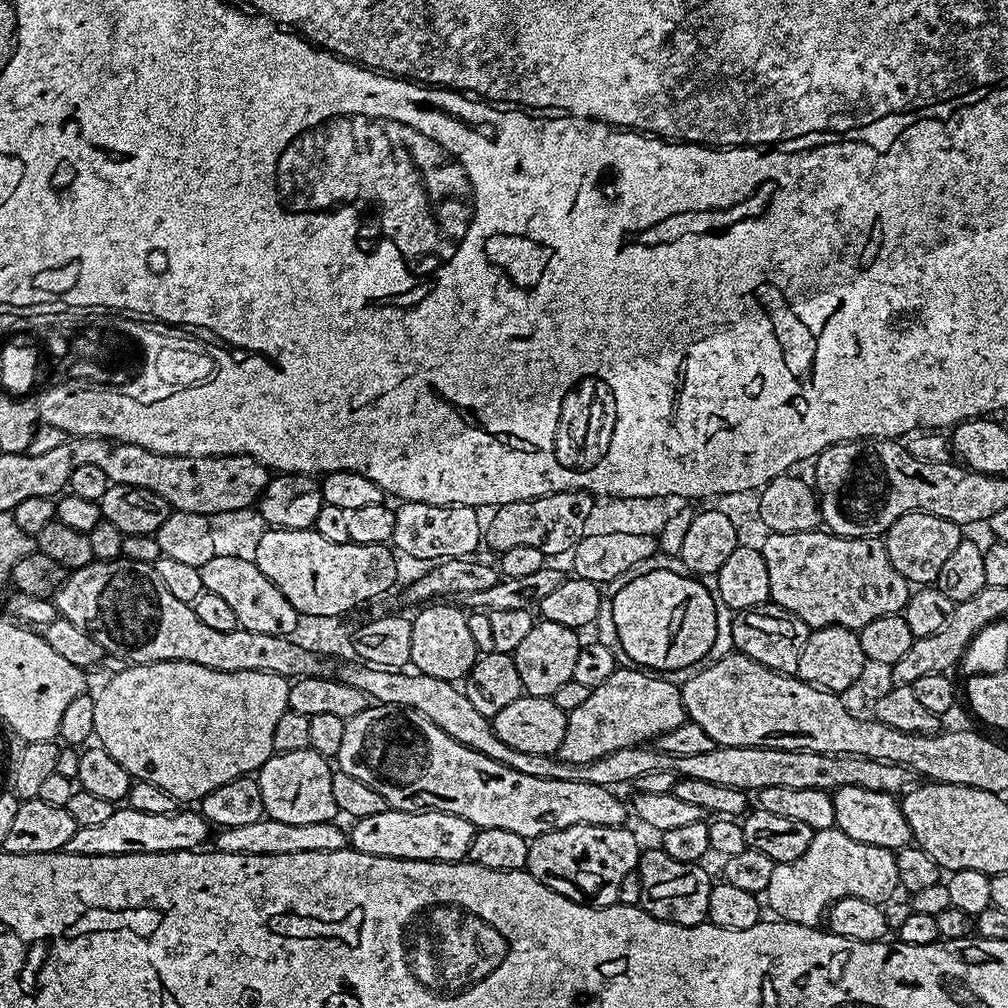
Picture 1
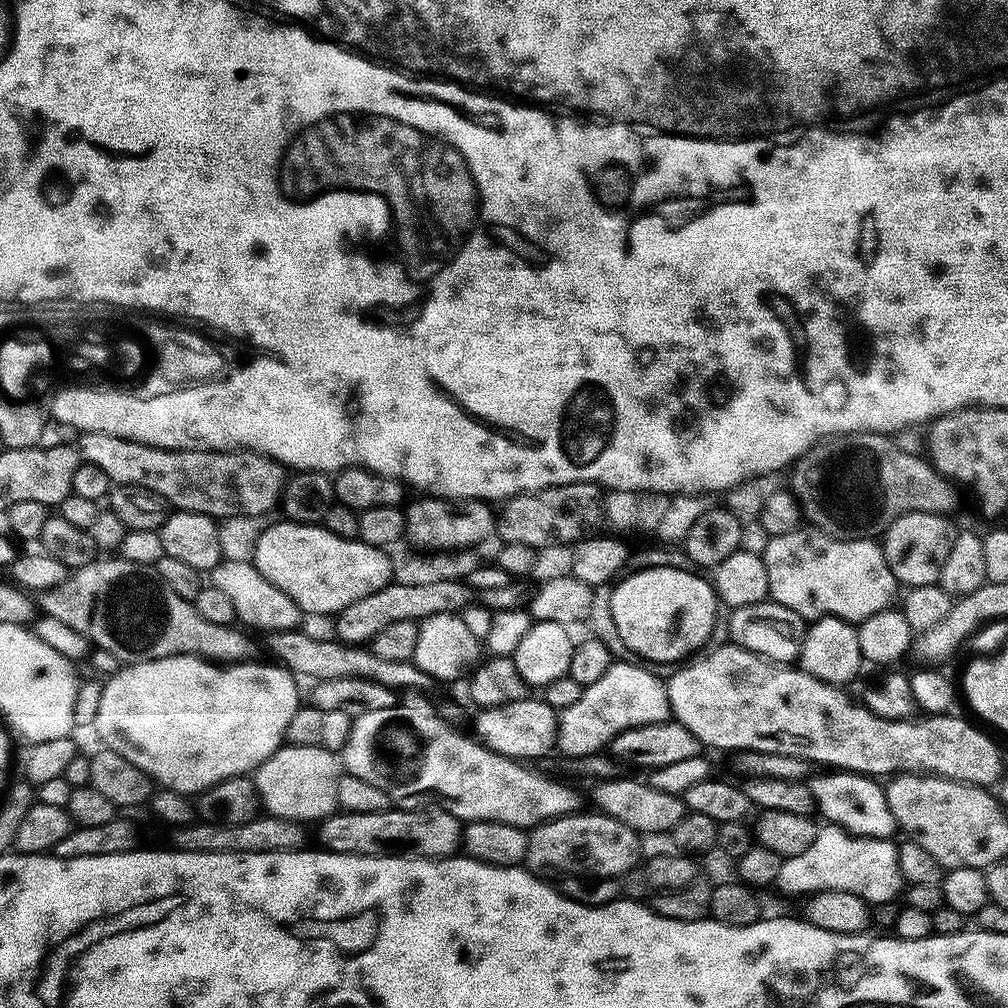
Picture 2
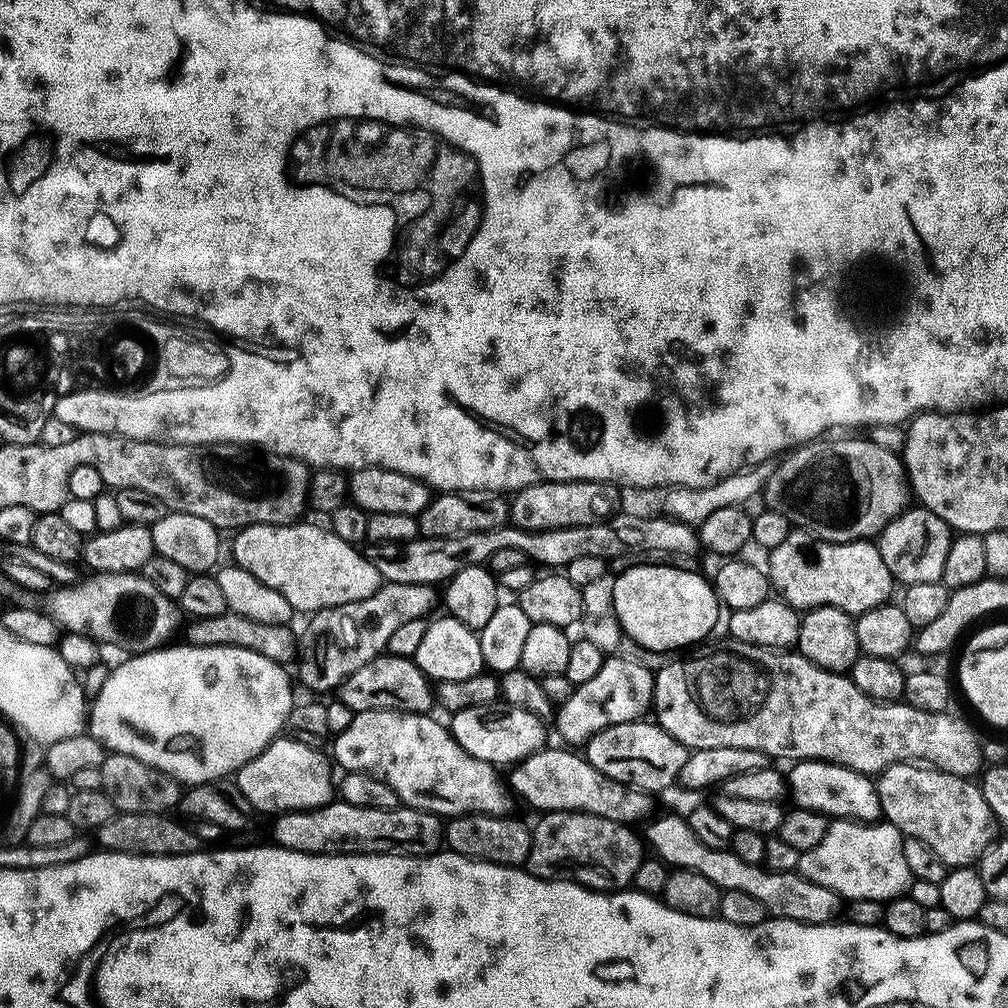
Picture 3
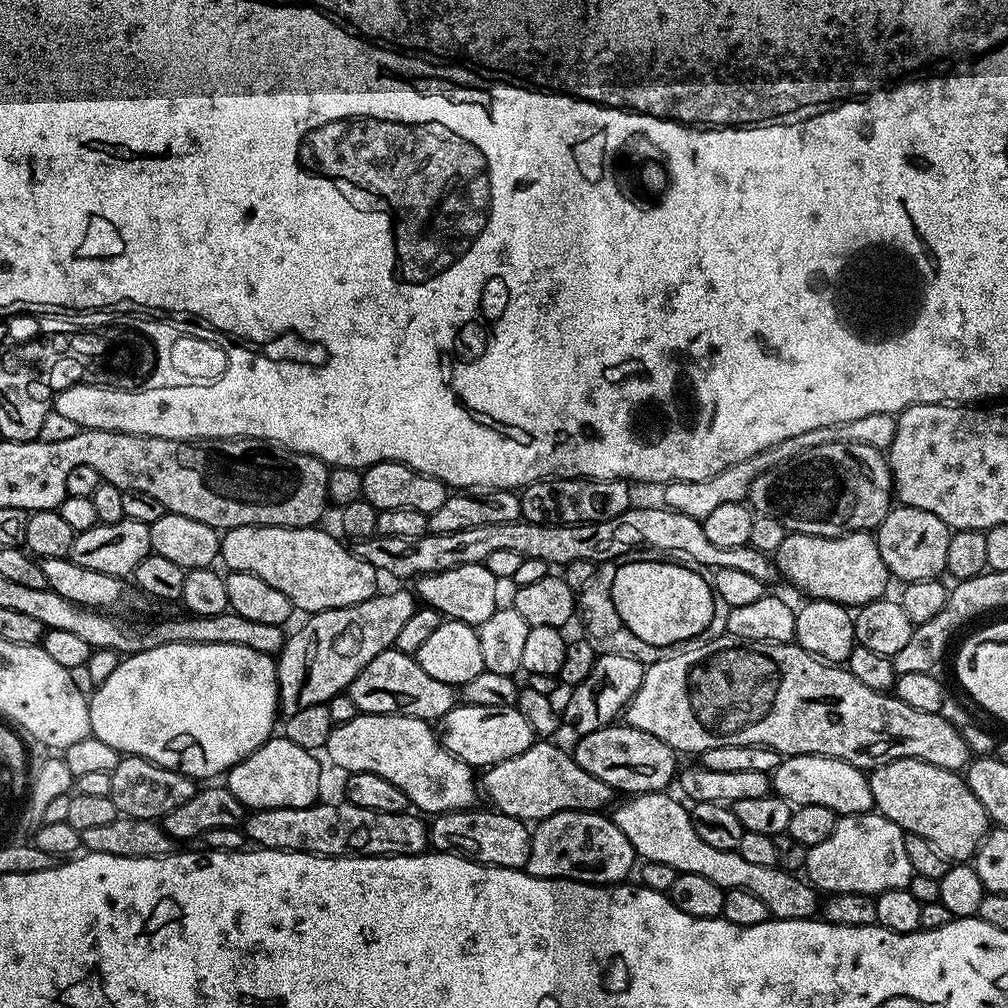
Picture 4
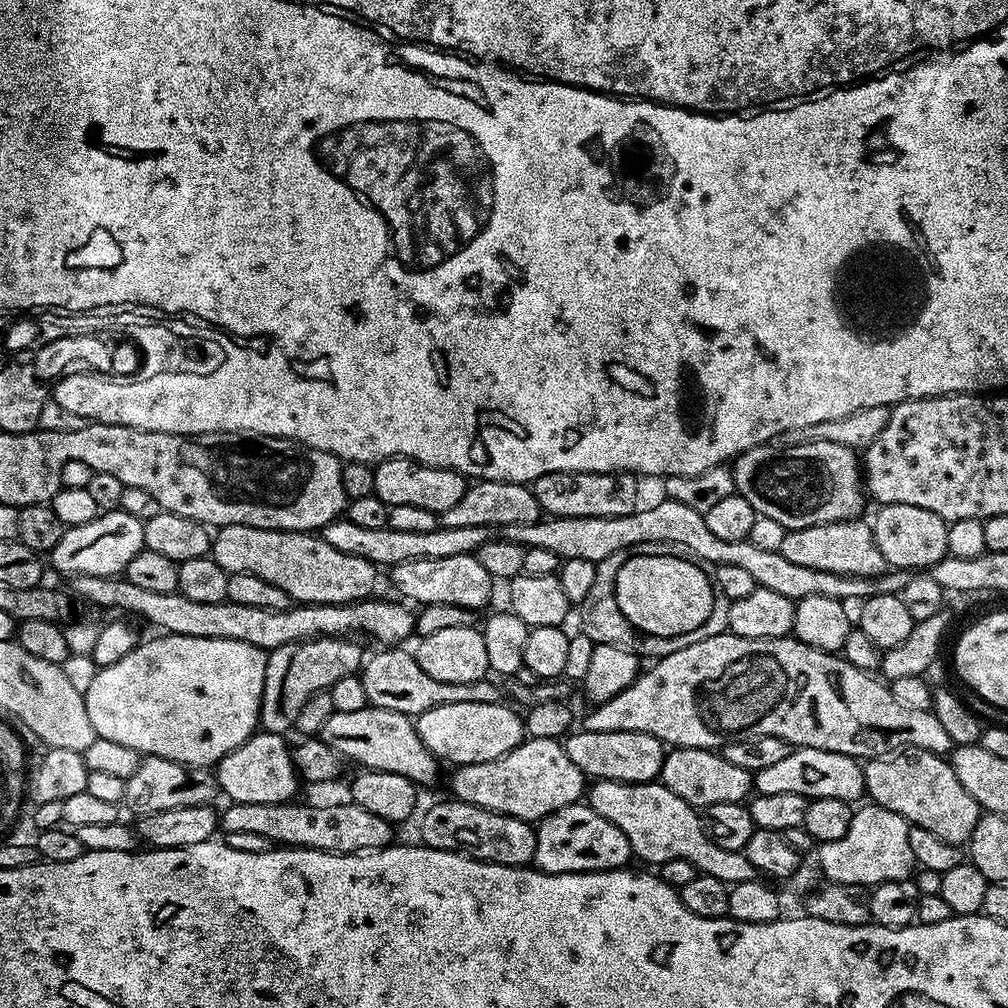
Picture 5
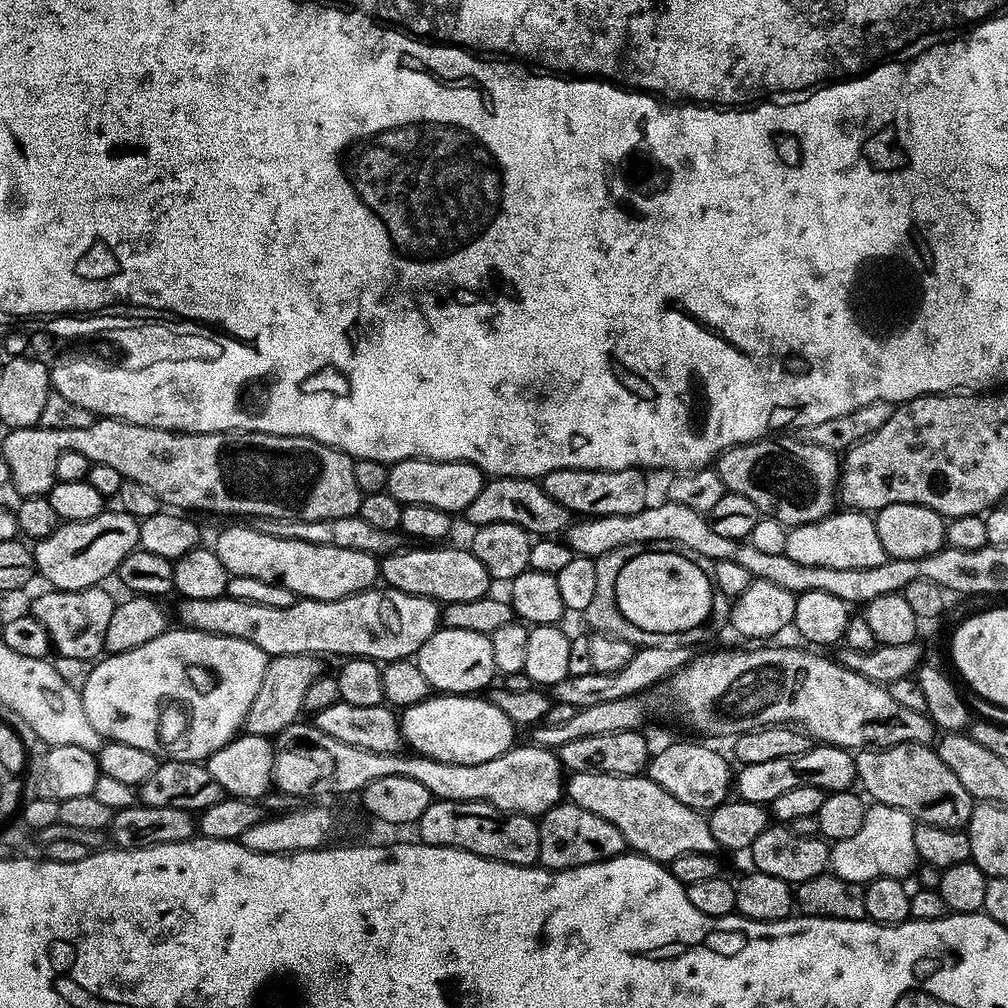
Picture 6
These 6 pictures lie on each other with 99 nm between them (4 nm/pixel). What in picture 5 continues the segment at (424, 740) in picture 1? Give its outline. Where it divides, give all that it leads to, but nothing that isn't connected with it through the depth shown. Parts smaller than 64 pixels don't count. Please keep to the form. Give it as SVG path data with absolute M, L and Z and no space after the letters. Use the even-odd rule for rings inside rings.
M363 707L356 708L353 712L338 710L333 716L326 718L326 726L322 726L318 733L319 739L345 761L353 760L360 764L356 766L361 769L402 774L418 786L434 783L438 761L422 742L422 738L418 738L415 723L394 710Z

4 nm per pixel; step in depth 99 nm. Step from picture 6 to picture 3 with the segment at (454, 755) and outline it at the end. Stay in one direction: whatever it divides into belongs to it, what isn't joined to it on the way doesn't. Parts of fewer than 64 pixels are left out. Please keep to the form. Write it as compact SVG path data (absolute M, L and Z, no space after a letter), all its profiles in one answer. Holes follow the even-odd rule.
M483 707L462 709L459 714L451 717L450 731L452 737L458 741L463 748L467 748L470 754L482 758L486 762L497 766L515 766L526 756L532 756L541 751L540 739L544 736L544 728L541 717L521 708L509 707L508 712L501 716L492 716L484 720L485 709Z

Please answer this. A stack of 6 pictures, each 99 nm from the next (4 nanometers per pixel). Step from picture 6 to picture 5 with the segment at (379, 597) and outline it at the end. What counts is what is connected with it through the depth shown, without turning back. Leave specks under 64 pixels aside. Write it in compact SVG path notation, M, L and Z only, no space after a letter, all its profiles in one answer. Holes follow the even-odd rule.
M81 576L71 577L72 588L82 599L94 604L98 608L117 608L117 613L127 614L129 617L141 616L144 620L149 620L154 627L160 628L161 633L170 636L189 636L190 638L222 638L223 640L241 640L250 642L250 646L258 646L262 650L281 648L287 644L298 644L306 640L314 640L322 636L356 636L359 632L365 632L368 636L373 636L380 646L400 646L405 643L404 639L413 635L416 618L413 609L408 609L407 603L395 604L392 600L376 600L377 598L365 598L354 604L305 604L303 606L293 606L284 612L274 610L258 610L258 606L238 606L238 602L223 600L222 602L193 602L191 598L186 598L177 590L170 594L154 594L150 590L141 590L139 586L134 586L127 578L117 578L115 576Z

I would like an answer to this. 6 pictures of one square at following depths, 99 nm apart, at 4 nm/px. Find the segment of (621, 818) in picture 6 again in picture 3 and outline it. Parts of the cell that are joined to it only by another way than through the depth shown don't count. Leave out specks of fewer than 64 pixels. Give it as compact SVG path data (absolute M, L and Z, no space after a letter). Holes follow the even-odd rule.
M664 816L661 820L653 819L647 825L648 840L657 857L663 860L665 865L677 868L689 868L714 882L722 890L742 890L746 894L758 898L762 906L773 917L781 920L793 920L803 924L830 924L837 919L840 912L842 898L834 890L826 886L818 886L818 882L810 882L799 871L795 872L770 872L759 864L742 862L730 850L719 852L710 850L694 838L694 832L690 830L687 819L681 816Z

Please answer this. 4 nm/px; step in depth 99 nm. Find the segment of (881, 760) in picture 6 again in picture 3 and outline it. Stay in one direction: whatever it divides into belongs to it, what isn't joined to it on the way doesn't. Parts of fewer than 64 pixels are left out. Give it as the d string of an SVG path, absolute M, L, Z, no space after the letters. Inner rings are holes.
M909 762L890 765L875 777L874 783L883 819L894 825L903 836L926 842L926 846L930 846L930 850L934 850L934 854L938 854L938 858L942 858L942 862L947 864L949 869L975 865L980 855L997 839L996 815L990 810L981 785L971 779L942 772L939 768Z

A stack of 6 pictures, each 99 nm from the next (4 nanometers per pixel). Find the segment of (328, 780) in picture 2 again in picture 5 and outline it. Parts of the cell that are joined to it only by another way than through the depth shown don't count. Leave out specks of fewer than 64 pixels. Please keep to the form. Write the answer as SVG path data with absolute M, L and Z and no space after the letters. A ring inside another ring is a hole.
M257 731L248 741L226 754L215 765L216 783L219 791L229 797L231 803L266 802L287 804L293 799L298 785L296 763L292 760L292 748L279 732Z

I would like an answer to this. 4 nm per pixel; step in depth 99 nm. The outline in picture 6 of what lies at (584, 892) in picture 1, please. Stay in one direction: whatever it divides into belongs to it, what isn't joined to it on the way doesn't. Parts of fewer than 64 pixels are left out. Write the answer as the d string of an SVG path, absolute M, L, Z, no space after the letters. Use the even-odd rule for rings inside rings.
M561 802L544 813L538 820L540 826L540 859L539 863L549 870L577 868L587 864L597 864L621 855L626 845L618 826L582 810L582 806L571 802Z

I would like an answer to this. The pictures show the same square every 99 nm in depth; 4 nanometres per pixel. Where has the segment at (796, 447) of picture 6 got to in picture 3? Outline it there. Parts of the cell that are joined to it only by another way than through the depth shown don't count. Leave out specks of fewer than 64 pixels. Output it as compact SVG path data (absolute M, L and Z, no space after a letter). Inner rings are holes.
M817 438L791 449L777 463L772 479L763 488L767 507L781 508L797 529L811 532L818 540L831 544L871 541L909 507L910 479L903 459L882 450L870 438L828 439Z

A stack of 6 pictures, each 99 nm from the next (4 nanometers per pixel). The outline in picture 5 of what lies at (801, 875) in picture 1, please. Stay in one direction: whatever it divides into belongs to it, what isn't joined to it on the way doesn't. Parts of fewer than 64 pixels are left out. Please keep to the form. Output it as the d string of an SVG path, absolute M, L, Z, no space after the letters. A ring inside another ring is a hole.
M871 802L865 805L865 808L857 807L853 811L850 830L846 830L846 834L842 834L838 842L819 845L818 853L820 852L820 868L824 871L823 879L834 883L865 886L875 886L895 880L907 881L917 867L914 850L910 850L908 821L894 814L894 810L886 810Z

